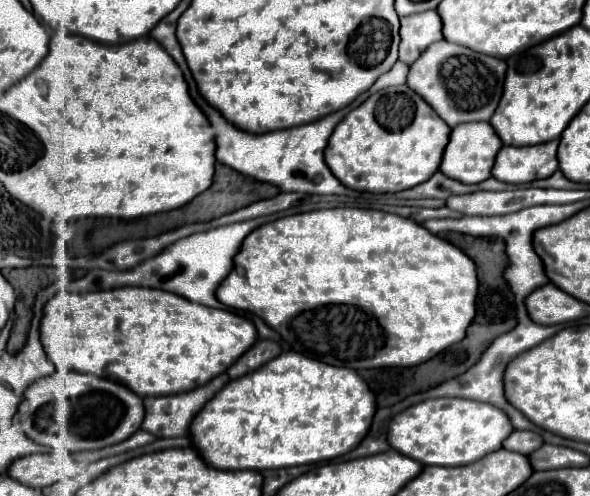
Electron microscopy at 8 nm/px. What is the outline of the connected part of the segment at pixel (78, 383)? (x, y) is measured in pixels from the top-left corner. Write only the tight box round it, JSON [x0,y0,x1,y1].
[16,371,144,451]

